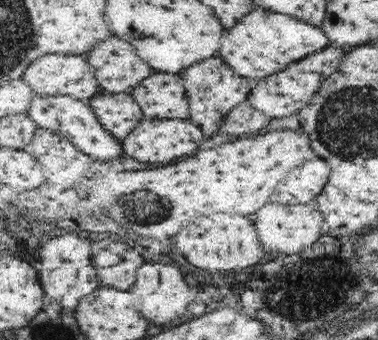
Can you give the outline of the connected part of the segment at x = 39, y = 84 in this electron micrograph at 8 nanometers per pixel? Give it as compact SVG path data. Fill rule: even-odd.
M49 54L37 58L26 70L23 79L33 92L52 95L69 94L89 98L97 94L99 84L83 56Z

